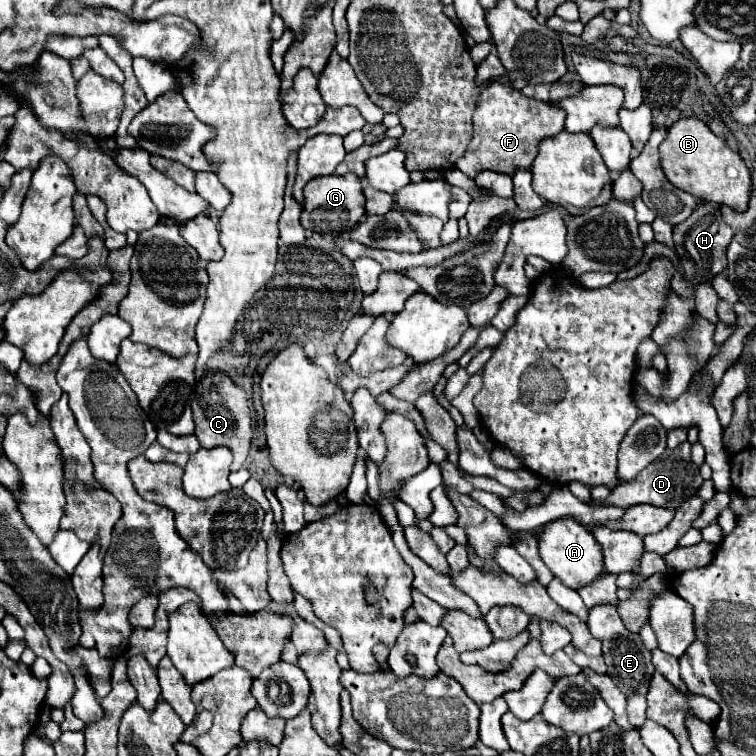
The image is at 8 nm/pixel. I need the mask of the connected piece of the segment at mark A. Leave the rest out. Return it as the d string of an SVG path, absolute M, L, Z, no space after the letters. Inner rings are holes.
M557 519L549 521L539 531L539 555L543 563L551 569L551 573L561 579L567 587L579 589L587 583L591 583L599 573L603 573L603 561L601 561L601 547L585 529L581 523L573 519Z

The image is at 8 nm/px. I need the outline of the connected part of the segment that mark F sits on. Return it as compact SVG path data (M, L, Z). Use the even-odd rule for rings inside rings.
M491 83L483 91L485 93L479 95L477 109L473 113L473 141L469 143L463 163L457 163L455 167L471 179L483 169L491 169L505 175L511 175L517 169L529 169L537 155L537 143L545 137L553 137L563 131L565 113L561 113L561 109L557 107L551 107L549 103L541 103L537 99L521 95L511 85Z

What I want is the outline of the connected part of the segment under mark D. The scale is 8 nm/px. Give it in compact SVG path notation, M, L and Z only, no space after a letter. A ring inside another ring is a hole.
M685 441L677 449L671 449L671 451L665 449L665 453L657 461L647 465L635 481L621 483L609 493L607 499L591 501L591 503L593 505L615 505L621 509L629 509L631 505L639 505L639 503L649 503L649 505L657 505L657 507L677 509L677 505L681 505L681 501L687 501L689 497L697 495L701 483L703 483L703 477L699 475L699 467L691 461L691 443Z

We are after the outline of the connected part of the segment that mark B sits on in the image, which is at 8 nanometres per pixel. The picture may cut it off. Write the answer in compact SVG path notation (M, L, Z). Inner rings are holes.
M695 117L675 121L667 131L665 141L659 145L659 153L665 177L677 189L683 189L703 201L729 205L735 211L747 209L747 201L751 197L749 169L745 167L741 155L719 139L703 121Z

